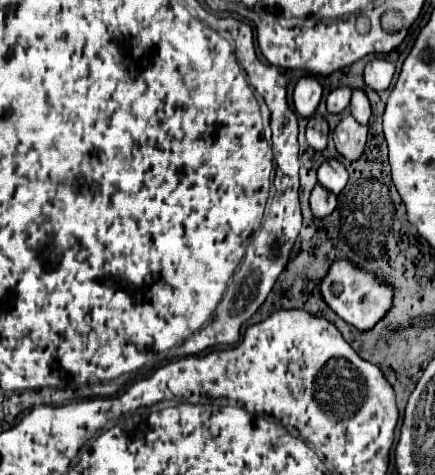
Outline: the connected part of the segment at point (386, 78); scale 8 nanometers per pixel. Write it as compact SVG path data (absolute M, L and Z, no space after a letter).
M373 59L365 67L365 83L375 91L387 89L393 81L393 75L395 75L395 65L385 59Z

